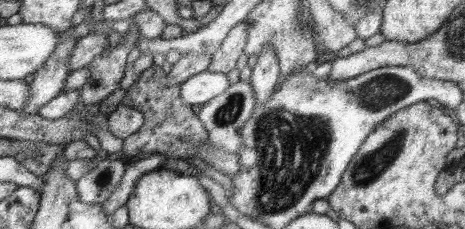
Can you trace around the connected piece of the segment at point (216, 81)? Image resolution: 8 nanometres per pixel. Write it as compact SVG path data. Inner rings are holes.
M207 69L181 83L180 92L185 104L203 105L225 93L230 86L231 81L227 75L213 73Z

